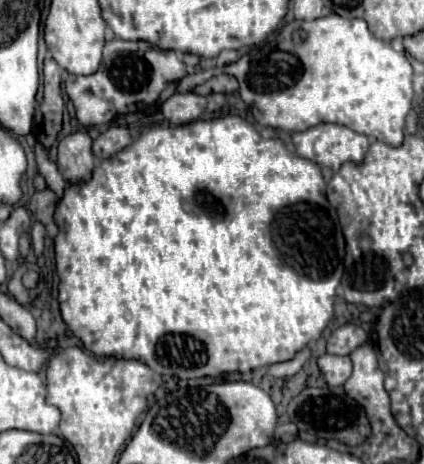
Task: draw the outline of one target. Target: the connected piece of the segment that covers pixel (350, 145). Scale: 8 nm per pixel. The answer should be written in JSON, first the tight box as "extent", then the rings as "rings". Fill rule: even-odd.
{"extent":[293,124,369,172],"rings":[[[319,124],[293,134],[295,150],[319,166],[339,172],[343,162],[361,162],[369,150],[369,138],[341,124]]]}

